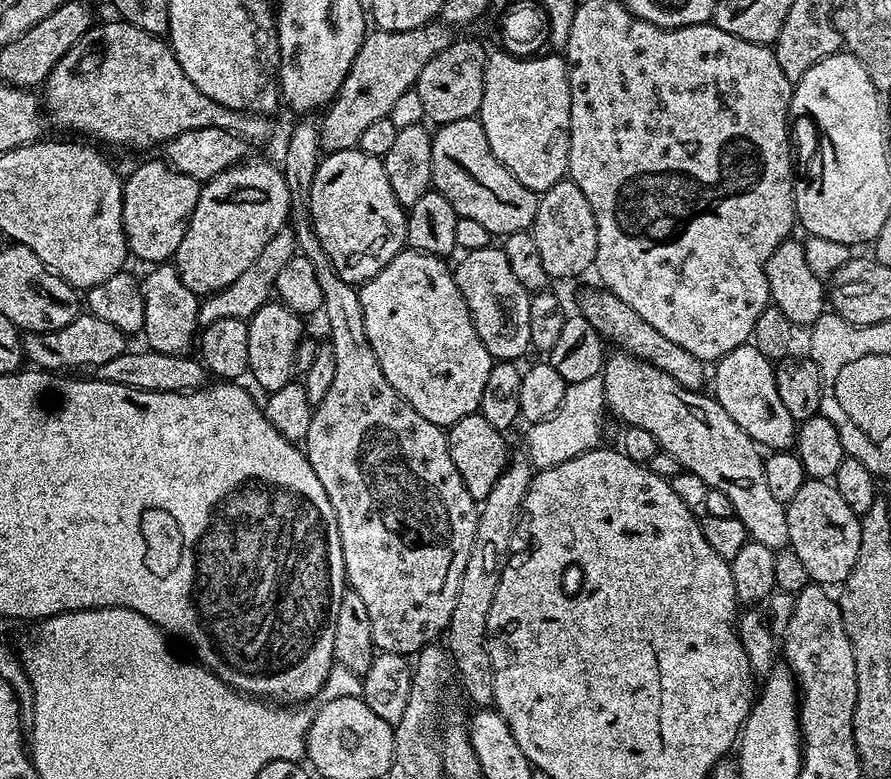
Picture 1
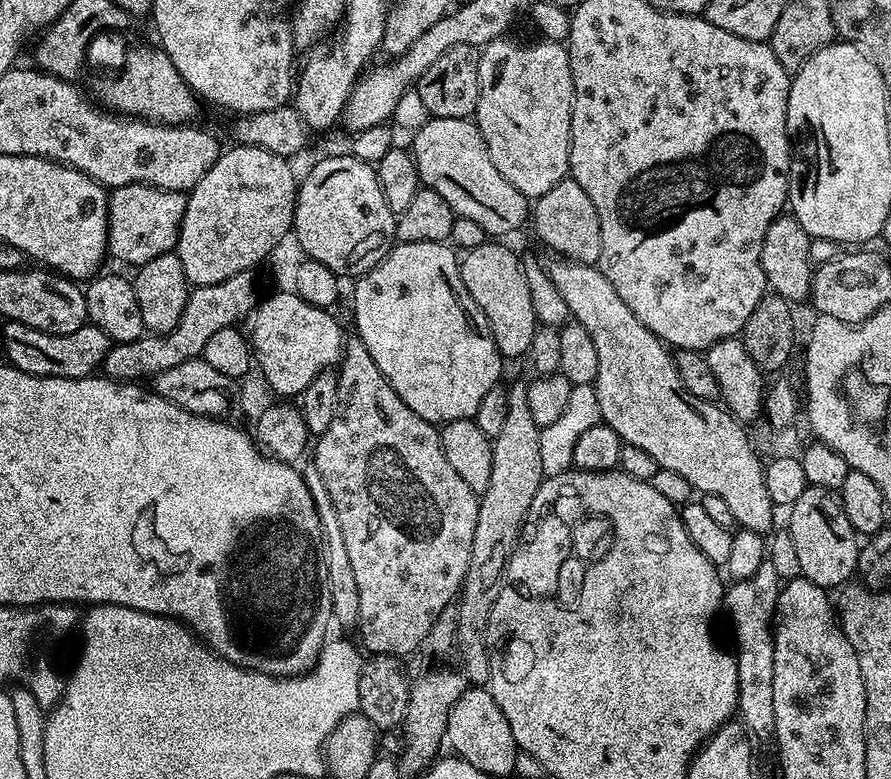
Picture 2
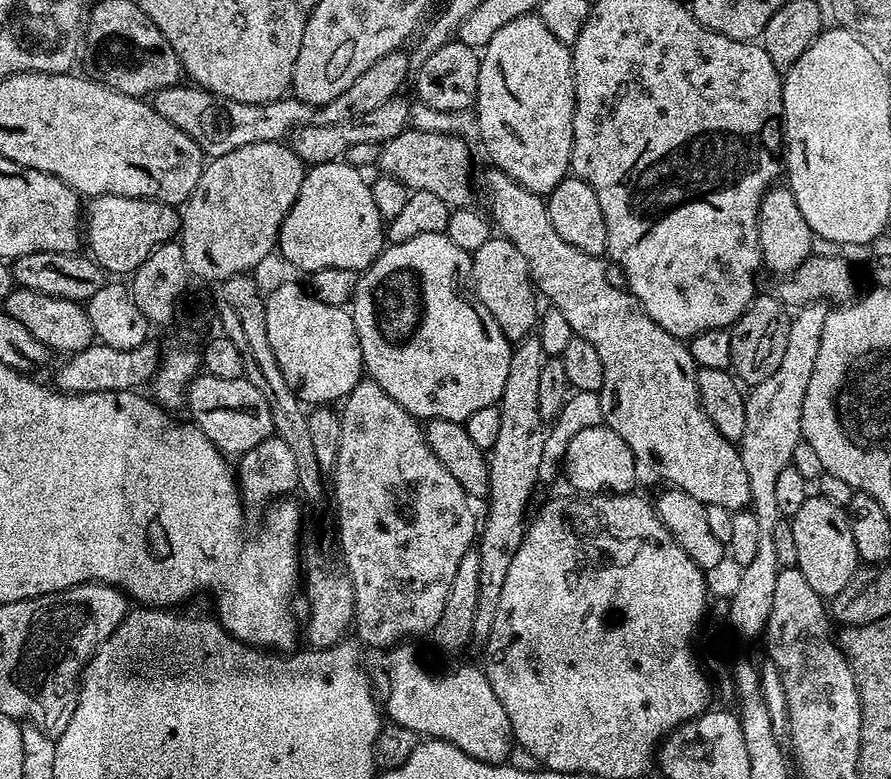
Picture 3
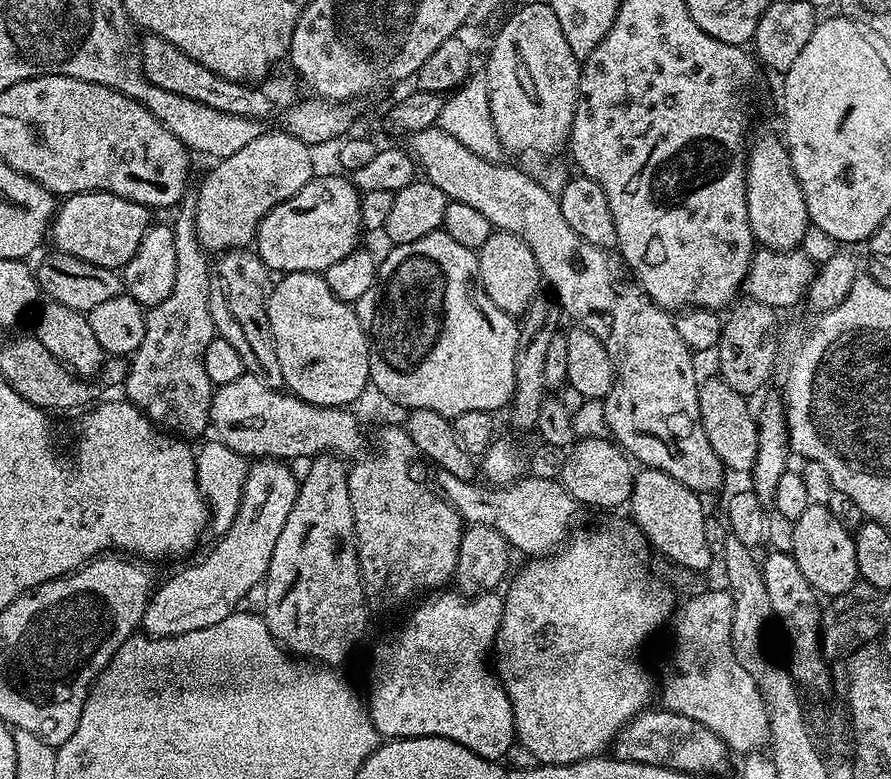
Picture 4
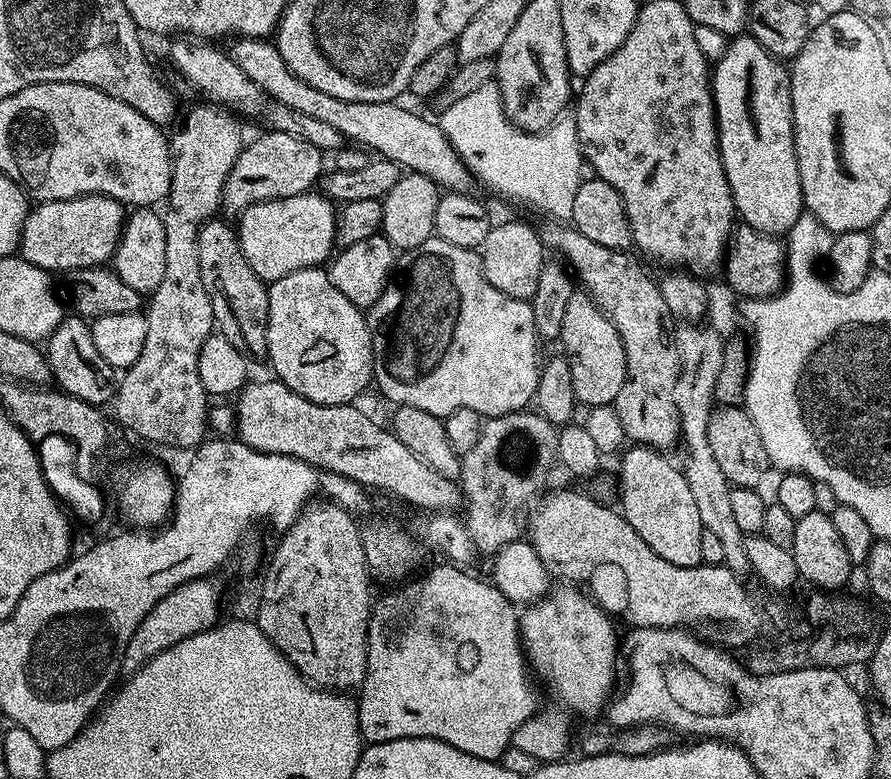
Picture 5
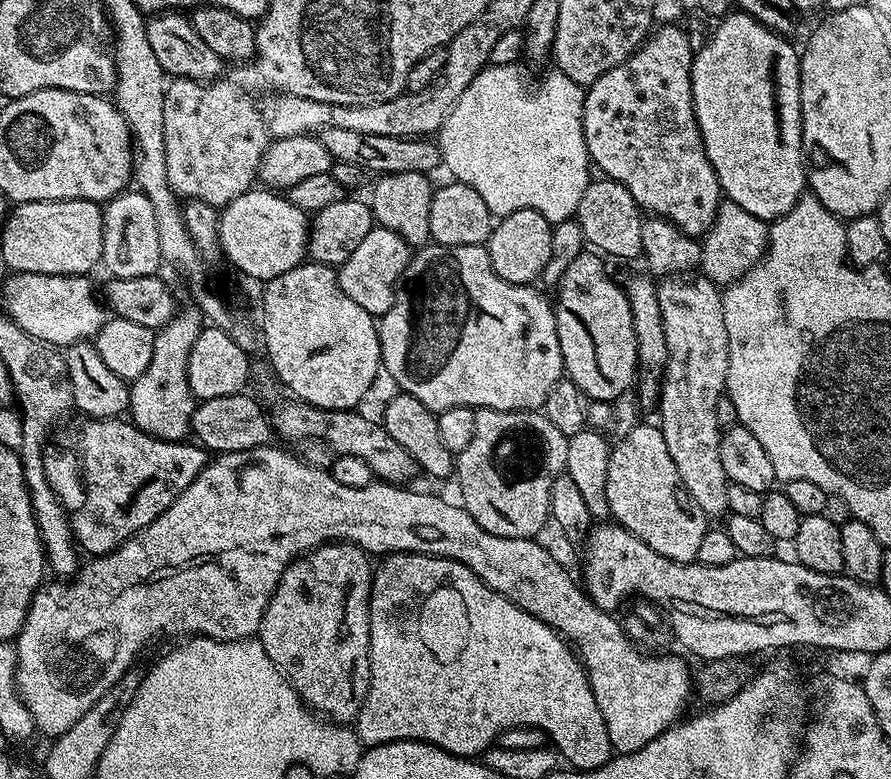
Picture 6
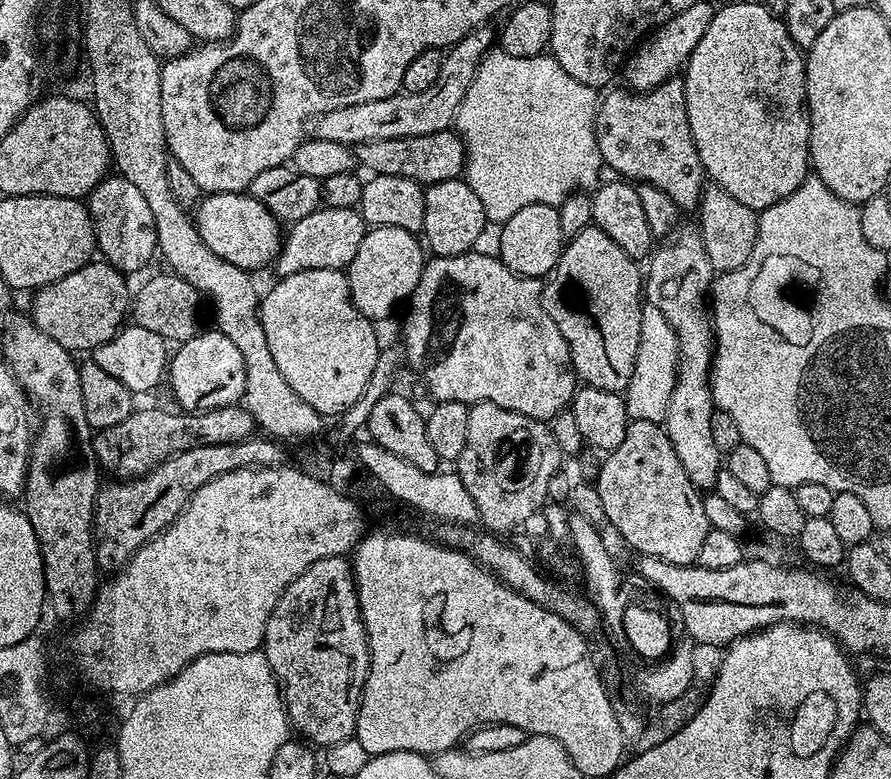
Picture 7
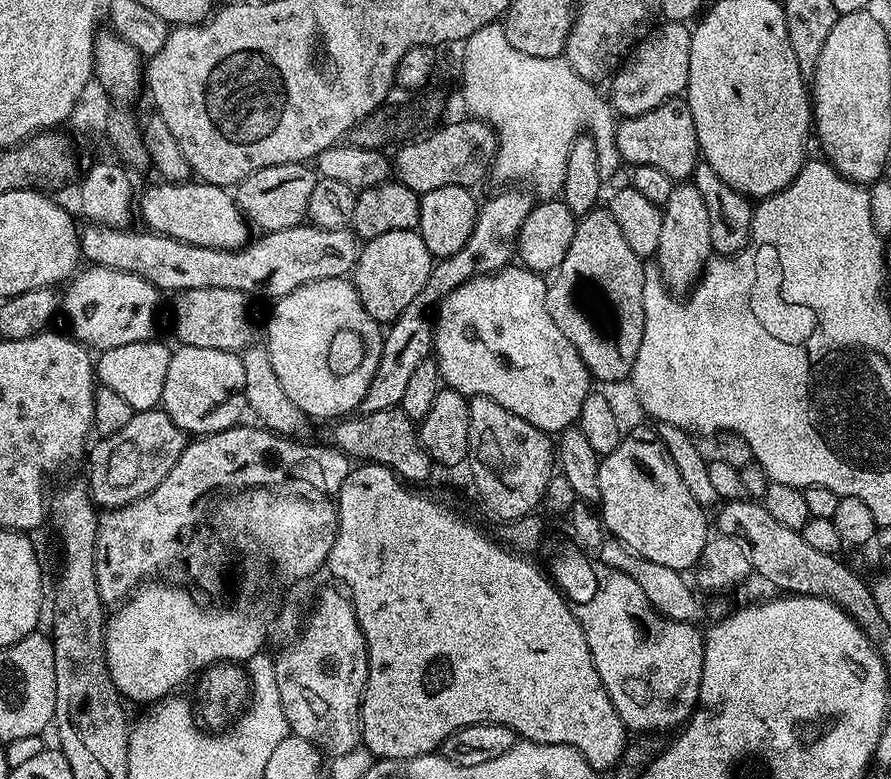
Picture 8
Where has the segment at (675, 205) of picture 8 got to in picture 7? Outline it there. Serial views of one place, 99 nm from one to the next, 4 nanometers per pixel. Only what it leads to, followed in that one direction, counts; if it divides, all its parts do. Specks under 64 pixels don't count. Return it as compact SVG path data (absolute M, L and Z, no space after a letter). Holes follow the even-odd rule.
M695 223L686 224L677 227L671 239L651 253L642 280L642 292L647 303L664 315L674 330L678 345L676 381L668 399L668 409L662 413L662 427L674 446L674 454L678 454L678 462L682 462L682 470L686 470L686 478L690 478L697 490L712 490L722 467L722 454L710 435L710 418L714 411L710 383L714 363L710 293L714 273L699 227Z

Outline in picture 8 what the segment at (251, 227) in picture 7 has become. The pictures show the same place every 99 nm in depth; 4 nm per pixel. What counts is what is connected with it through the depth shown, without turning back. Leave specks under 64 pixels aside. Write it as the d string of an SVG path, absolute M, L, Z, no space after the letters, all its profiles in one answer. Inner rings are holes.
M156 182L153 188L148 188L138 196L138 216L144 219L143 227L161 236L169 236L181 240L184 244L193 244L203 248L242 248L249 243L250 225L244 219L240 208L236 204L233 193L227 187L219 184L206 184L203 182L185 182L170 184Z

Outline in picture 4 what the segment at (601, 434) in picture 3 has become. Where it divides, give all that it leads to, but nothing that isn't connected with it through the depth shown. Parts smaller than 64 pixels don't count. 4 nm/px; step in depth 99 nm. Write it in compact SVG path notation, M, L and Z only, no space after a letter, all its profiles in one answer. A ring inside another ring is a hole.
M607 437L579 439L567 451L559 479L564 489L579 505L594 508L616 508L631 501L635 467L628 454L615 441Z

